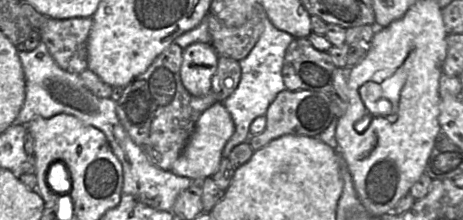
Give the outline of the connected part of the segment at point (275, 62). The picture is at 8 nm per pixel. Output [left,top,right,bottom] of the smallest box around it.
[222,19,295,158]

